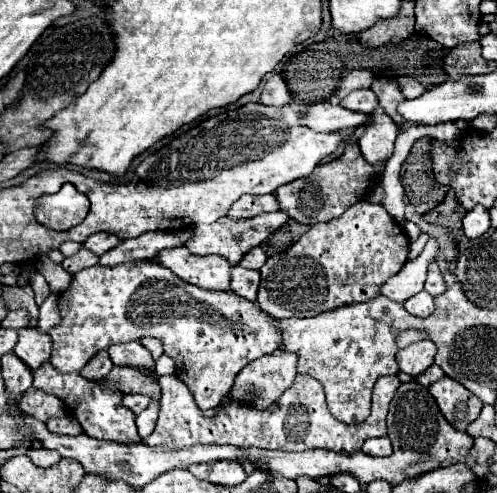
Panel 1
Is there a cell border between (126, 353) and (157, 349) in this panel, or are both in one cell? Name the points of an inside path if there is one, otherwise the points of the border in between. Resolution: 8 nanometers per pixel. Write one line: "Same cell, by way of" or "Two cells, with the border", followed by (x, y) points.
Two cells, with the border (139, 341), (147, 350), (149, 350), (149, 352), (151, 352), (152, 357), (155, 360)

